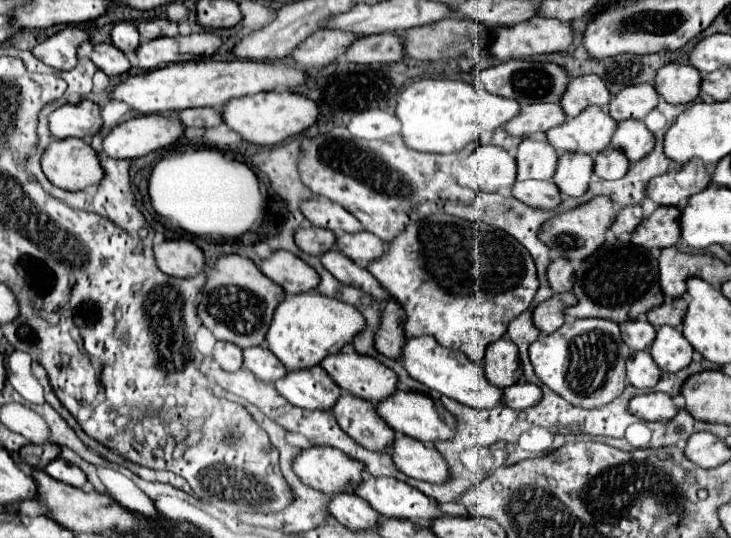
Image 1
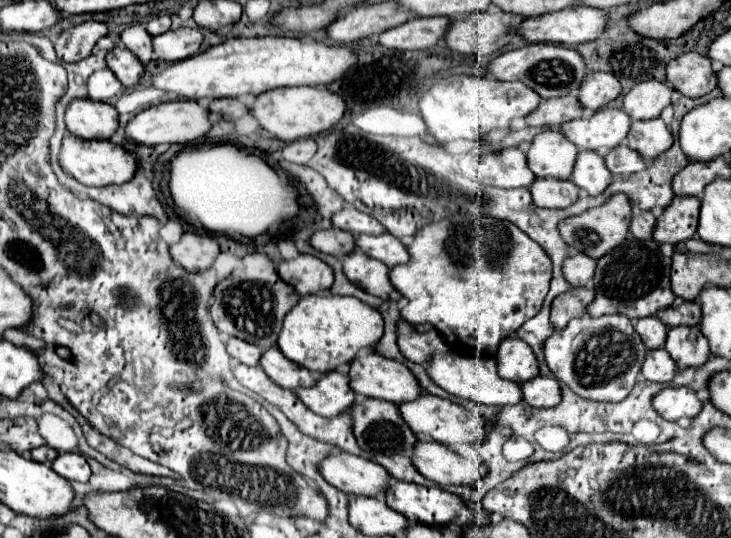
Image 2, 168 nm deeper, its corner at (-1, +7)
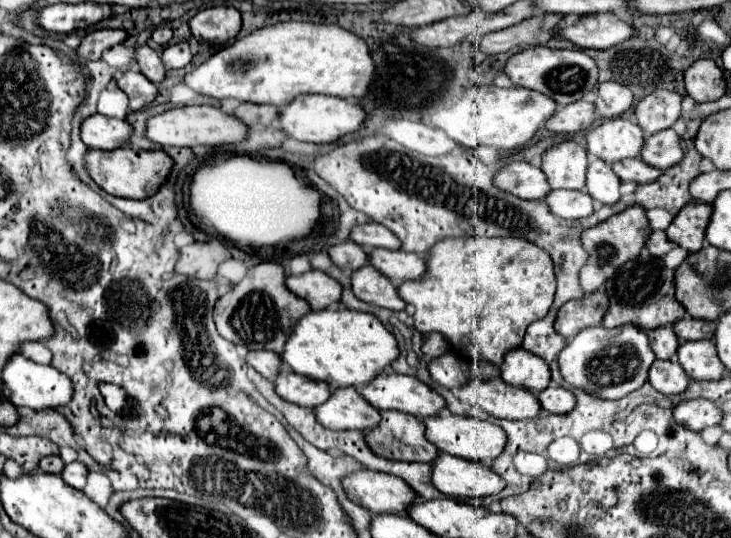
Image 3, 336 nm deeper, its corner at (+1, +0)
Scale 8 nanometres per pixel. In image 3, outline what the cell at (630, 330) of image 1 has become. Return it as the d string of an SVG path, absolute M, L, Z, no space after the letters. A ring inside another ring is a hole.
M658 327L654 331L648 331L648 335L650 335L650 343L658 359L670 359L676 355L680 347L680 339L672 331L672 327Z

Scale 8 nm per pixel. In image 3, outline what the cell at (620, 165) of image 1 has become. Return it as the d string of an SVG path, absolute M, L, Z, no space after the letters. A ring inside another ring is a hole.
M624 159L622 163L614 163L612 169L622 181L632 181L632 183L638 183L638 185L652 183L654 179L658 179L662 175L660 169L650 167L642 159Z

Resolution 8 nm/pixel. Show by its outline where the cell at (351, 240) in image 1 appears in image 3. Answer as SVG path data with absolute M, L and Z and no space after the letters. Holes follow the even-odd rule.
M372 249L370 265L376 267L382 275L386 275L394 283L402 283L408 279L422 279L426 275L426 263L416 253L408 251L390 251L390 249Z

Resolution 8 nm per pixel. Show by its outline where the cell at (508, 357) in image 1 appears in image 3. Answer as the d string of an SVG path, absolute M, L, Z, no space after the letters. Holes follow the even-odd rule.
M518 347L508 351L504 363L500 365L500 377L516 387L522 387L534 395L542 393L550 383L550 367L542 363L540 357Z

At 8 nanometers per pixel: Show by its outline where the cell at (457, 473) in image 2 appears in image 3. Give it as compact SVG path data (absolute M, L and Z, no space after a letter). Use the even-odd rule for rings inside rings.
M442 453L432 465L432 483L438 491L450 497L488 497L500 493L506 483L490 467L472 461Z

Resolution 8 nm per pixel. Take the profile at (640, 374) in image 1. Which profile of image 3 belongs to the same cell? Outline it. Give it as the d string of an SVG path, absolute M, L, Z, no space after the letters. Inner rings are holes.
M656 359L650 367L650 383L664 395L676 395L684 393L684 389L688 387L688 375L686 371L682 371L678 361Z

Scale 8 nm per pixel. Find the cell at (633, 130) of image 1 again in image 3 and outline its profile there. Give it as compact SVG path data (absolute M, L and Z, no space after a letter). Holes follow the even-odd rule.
M666 129L660 131L658 135L650 135L646 139L646 147L642 147L640 157L652 167L658 167L662 171L674 167L684 157L684 151L680 147L680 137L676 135L674 129Z

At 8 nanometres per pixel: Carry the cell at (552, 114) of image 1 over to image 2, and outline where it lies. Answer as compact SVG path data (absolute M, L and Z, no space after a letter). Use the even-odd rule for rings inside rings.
M564 96L564 98L550 98L542 100L540 106L528 114L524 120L528 126L560 126L562 122L580 118L584 114L584 108L580 108L580 102L574 96Z

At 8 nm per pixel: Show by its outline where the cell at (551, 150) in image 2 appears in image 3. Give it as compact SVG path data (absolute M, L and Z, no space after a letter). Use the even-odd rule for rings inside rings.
M574 141L554 145L542 155L542 171L552 189L584 189L586 169L586 149Z

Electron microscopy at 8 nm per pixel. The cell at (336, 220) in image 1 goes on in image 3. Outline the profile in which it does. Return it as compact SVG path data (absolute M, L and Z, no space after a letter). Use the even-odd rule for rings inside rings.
M366 223L352 229L352 241L358 241L364 247L384 247L384 249L400 249L402 241L380 223Z

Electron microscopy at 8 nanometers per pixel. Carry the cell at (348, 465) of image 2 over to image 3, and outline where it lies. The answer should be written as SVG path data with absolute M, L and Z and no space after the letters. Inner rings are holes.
M362 469L344 479L348 497L370 513L402 513L414 505L414 489L388 473L376 473Z

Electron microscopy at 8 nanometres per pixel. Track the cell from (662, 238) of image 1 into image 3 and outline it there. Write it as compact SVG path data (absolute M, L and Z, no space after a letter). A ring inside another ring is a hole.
M688 203L666 229L668 239L692 253L698 251L704 245L704 235L710 223L710 215L712 215L712 205Z

